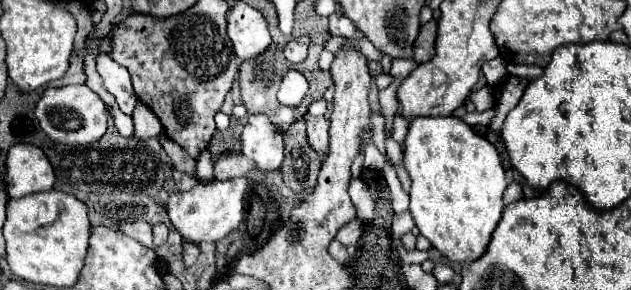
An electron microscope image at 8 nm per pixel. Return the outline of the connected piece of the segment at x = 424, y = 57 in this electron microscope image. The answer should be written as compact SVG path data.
M428 21L422 25L416 45L414 45L414 61L426 63L434 57L434 41L436 41L436 21Z

